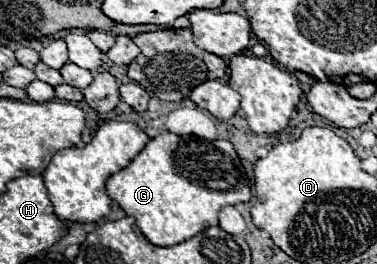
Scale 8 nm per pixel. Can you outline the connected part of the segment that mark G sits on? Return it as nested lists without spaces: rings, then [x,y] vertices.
[[[162,130],[158,136],[150,138],[142,152],[122,170],[110,176],[106,182],[108,196],[118,202],[128,216],[136,218],[138,228],[142,234],[156,246],[176,246],[210,226],[218,224],[218,212],[224,206],[234,206],[240,202],[248,202],[250,194],[250,180],[244,180],[244,166],[228,140],[204,140],[198,136],[178,136],[172,132]]]

